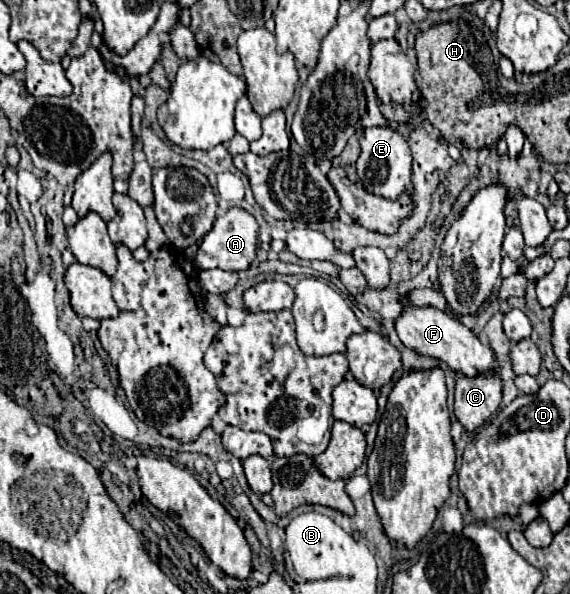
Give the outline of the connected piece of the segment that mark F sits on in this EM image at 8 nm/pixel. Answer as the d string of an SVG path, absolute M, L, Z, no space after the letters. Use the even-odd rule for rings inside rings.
M403 295L399 299L399 305L401 305L401 315L395 319L395 329L405 347L411 347L411 349L419 351L421 355L431 355L431 357L447 363L453 371L459 371L467 377L475 377L479 373L493 369L495 355L493 355L491 347L481 343L479 337L469 327L465 327L459 319L455 319L455 317L447 315L445 311L435 309L431 305L417 307L417 305L409 303L407 295Z

